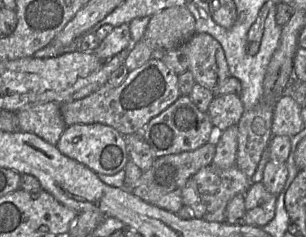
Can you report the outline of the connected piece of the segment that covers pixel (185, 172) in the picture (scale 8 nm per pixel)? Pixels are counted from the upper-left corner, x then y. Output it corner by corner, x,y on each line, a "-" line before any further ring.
215,139
193,151
169,154
158,157
142,175
131,191
145,202
164,210
176,213
183,207
182,190
189,180
201,168
211,165
216,153

